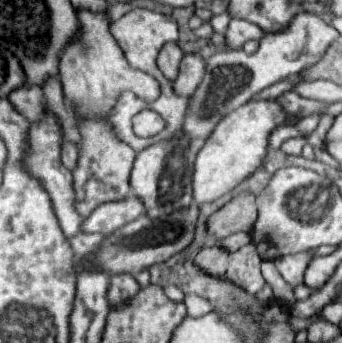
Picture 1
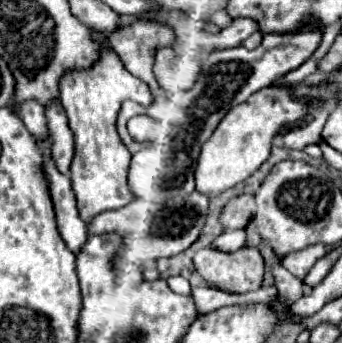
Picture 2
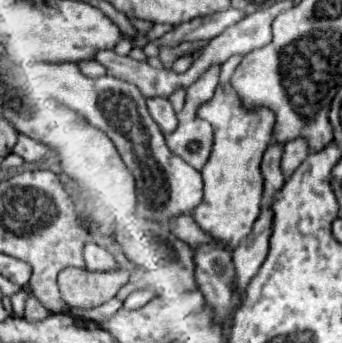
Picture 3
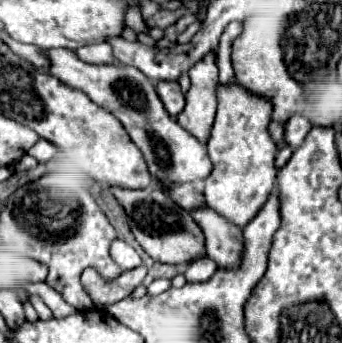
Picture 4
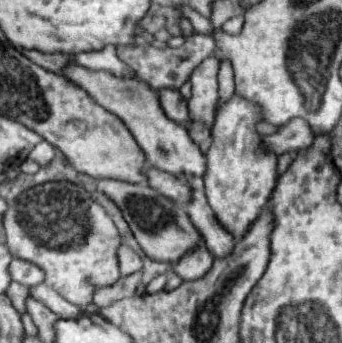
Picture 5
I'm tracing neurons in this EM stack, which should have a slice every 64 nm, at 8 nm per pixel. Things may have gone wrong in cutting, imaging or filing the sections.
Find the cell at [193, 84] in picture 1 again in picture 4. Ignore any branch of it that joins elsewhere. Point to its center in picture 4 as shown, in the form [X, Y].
[173, 100]

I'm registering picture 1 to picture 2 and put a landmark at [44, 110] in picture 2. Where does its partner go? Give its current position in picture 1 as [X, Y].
[46, 104]

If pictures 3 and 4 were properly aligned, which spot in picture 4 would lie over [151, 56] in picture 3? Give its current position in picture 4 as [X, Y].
[151, 34]

